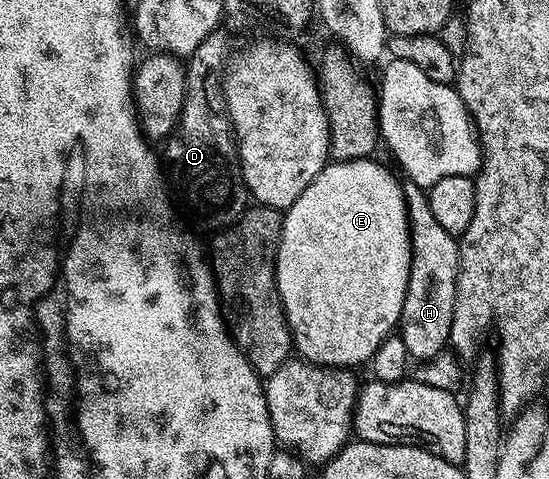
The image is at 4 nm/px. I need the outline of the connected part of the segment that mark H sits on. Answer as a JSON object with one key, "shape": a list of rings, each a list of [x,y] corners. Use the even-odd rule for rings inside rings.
{"shape":[[[403,183],[406,213],[410,223],[410,273],[402,307],[400,335],[408,346],[411,361],[430,362],[447,351],[452,330],[452,314],[458,293],[458,240],[443,230],[432,214],[427,189]]]}

